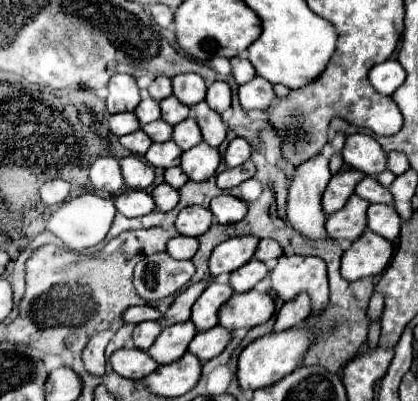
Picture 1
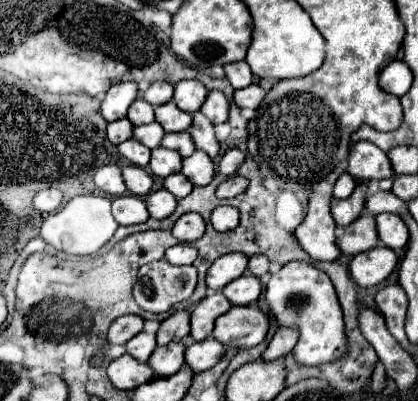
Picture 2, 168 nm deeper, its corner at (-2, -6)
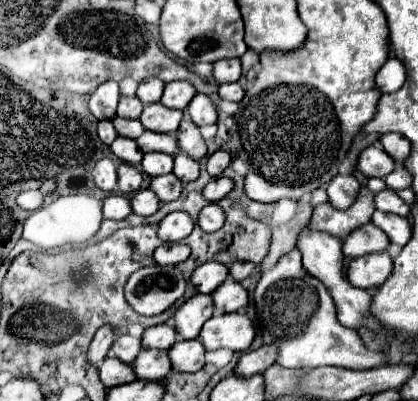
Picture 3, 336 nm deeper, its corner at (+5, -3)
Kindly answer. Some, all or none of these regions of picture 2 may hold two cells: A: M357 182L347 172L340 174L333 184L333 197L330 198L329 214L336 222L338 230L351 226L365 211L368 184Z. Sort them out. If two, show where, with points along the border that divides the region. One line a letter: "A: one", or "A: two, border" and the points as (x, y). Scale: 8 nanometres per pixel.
A: two, border (357, 182), (346, 198), (332, 197)

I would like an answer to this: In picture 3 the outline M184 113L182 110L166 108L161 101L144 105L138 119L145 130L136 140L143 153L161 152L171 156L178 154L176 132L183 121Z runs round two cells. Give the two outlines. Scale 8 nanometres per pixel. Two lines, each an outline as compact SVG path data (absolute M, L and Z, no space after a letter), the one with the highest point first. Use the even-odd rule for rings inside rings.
M160 102L144 105L144 110L139 117L143 127L150 132L176 133L184 118L184 111L166 108Z
M145 129L136 141L143 153L161 152L174 156L179 151L176 133L150 132Z

